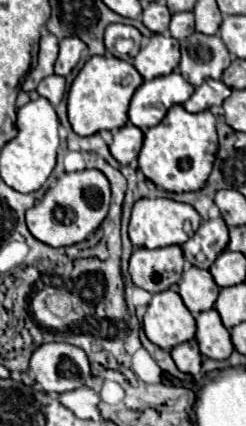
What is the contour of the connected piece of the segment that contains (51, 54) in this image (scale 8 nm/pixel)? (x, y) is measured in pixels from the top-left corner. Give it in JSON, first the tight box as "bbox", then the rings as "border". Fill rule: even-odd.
{"bbox":[26,33,58,85],"border":[[[48,33],[40,39],[40,53],[38,53],[38,65],[26,75],[26,83],[38,85],[44,77],[54,73],[54,61],[58,57],[58,39]]]}

